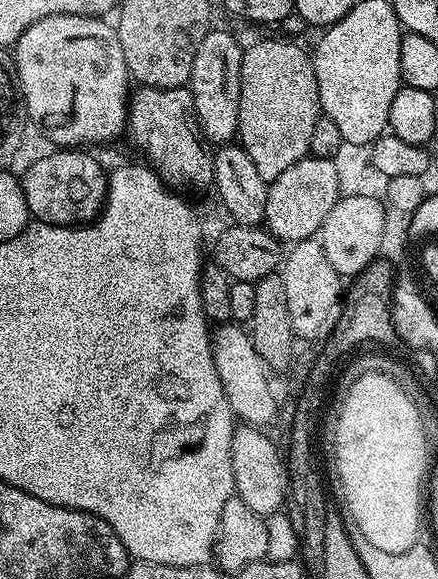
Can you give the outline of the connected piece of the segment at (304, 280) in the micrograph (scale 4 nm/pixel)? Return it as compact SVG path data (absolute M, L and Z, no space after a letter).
M317 237L295 242L285 251L280 273L284 280L284 293L288 296L288 316L299 339L307 338L310 342L322 344L333 330L341 316L344 284L343 279L328 264L328 256L324 256L324 248Z

